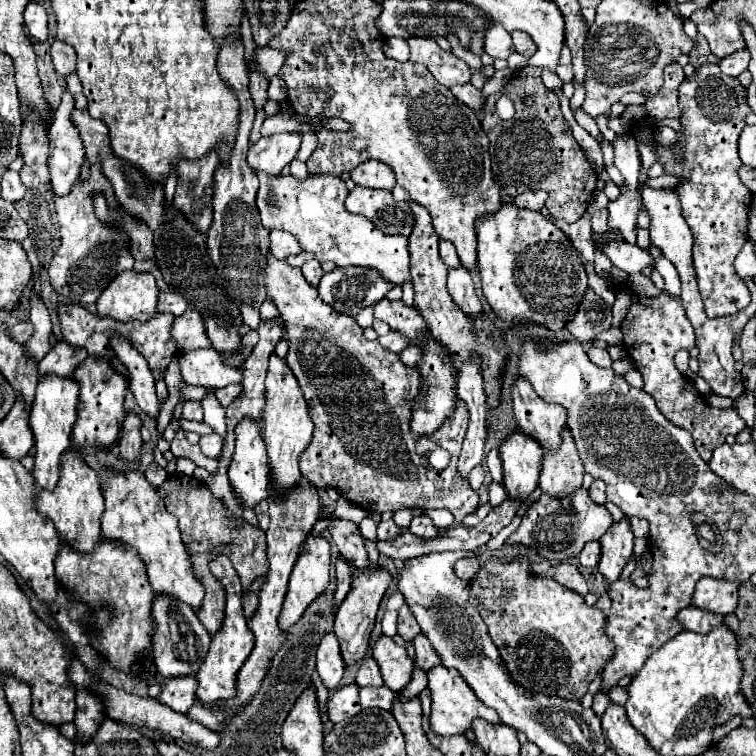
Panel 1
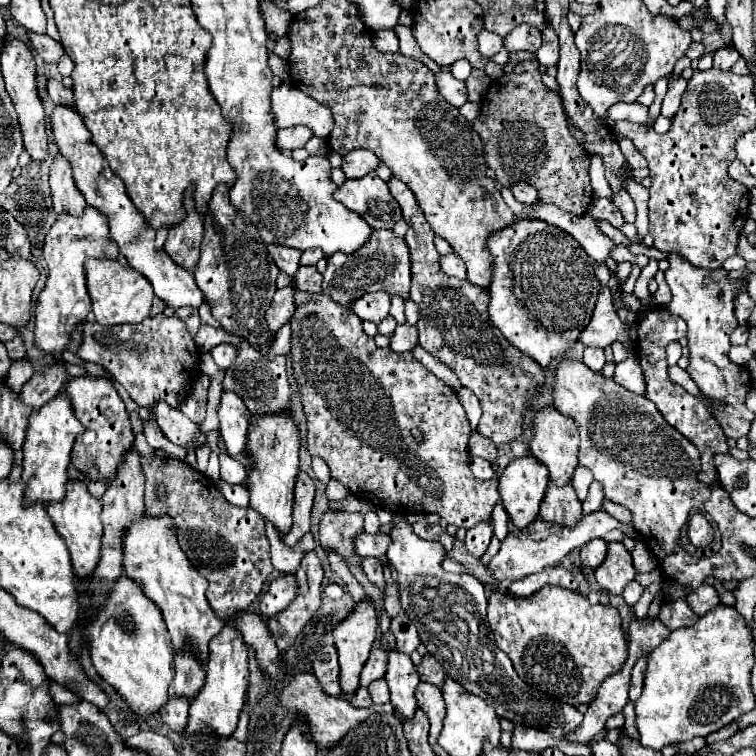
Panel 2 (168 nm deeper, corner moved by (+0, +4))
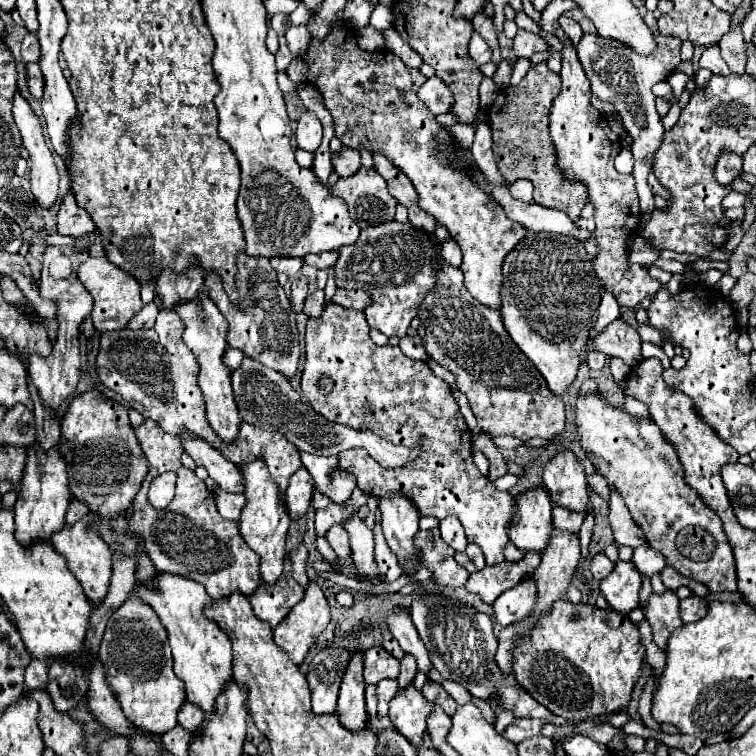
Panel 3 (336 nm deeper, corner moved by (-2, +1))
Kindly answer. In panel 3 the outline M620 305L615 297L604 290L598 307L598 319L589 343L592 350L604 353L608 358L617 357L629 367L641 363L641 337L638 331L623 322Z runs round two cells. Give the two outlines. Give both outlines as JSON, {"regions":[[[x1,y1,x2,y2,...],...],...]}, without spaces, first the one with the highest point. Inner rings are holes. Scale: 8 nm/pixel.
{"regions":[[[604,290,598,307,598,319,593,332,594,336,599,335,610,323,622,317,619,307,620,305,617,304,615,297,609,291]],[[622,317,610,323,599,335,592,336,589,343,592,350,604,353,608,358,617,357,629,367,641,363,641,337,638,331,623,322]]]}

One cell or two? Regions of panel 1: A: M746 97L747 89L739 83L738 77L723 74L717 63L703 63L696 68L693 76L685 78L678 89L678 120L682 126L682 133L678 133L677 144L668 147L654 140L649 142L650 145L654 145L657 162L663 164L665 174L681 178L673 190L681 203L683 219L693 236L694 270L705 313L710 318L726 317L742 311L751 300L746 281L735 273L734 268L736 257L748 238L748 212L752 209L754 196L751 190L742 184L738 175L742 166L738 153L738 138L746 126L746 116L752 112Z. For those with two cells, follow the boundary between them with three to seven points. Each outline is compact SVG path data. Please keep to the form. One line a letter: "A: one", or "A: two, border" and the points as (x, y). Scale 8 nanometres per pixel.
A: one

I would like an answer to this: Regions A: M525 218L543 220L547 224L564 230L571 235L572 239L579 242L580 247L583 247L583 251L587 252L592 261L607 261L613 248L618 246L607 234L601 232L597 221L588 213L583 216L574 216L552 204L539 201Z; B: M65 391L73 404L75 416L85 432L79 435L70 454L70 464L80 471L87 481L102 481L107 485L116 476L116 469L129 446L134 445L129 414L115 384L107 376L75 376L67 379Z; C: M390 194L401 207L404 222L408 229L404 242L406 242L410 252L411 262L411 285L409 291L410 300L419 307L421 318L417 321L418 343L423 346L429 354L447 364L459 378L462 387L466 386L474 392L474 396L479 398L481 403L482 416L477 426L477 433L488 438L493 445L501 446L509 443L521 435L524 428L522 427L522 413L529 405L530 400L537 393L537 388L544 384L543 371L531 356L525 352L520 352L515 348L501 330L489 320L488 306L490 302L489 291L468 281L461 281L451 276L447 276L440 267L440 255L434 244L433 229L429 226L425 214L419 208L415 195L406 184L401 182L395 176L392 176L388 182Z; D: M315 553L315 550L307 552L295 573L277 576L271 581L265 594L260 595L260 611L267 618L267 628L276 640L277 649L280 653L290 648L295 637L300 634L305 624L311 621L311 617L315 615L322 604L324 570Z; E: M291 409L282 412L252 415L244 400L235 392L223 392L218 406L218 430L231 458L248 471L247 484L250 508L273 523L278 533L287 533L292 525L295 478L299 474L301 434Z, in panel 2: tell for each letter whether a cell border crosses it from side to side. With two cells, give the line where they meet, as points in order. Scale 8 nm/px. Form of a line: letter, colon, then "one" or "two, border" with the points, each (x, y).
A: one
B: one
C: one
D: two, border (293, 574), (296, 594), (284, 608), (267, 618)
E: two, border (253, 416), (247, 442), (249, 454), (253, 459), (253, 466), (248, 471)

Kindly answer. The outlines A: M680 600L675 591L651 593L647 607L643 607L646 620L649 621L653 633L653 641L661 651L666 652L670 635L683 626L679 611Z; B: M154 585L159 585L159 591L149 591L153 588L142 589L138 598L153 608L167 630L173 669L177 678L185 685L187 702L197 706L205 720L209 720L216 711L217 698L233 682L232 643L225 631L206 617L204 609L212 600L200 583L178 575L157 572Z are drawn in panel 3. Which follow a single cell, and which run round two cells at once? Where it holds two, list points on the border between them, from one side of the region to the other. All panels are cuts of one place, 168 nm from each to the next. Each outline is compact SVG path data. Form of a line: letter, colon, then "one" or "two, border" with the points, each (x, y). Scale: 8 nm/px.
A: one
B: one

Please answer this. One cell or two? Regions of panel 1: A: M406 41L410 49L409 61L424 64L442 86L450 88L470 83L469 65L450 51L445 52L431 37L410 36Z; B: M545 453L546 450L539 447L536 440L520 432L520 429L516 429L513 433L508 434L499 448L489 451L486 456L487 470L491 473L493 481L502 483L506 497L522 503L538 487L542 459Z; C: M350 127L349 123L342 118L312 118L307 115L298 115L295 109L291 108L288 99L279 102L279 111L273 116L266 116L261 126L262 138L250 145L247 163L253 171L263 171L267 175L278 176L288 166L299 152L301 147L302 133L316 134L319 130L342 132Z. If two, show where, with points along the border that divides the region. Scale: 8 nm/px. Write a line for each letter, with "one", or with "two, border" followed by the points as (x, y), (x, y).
A: one
B: two, border (497, 448), (501, 462), (502, 482)
C: two, border (301, 133), (284, 131), (275, 132), (263, 137)

